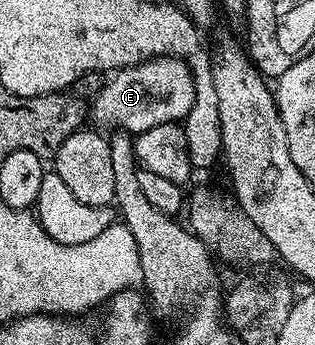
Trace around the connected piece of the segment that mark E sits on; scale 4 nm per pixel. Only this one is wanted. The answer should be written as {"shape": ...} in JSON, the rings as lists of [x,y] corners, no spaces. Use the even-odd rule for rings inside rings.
{"shape":[[[171,56],[147,58],[145,62],[140,62],[137,66],[125,66],[123,70],[117,70],[109,77],[106,86],[91,99],[90,118],[91,121],[97,122],[93,122],[97,127],[116,126],[112,128],[119,128],[121,131],[135,136],[150,128],[158,128],[158,124],[179,123],[181,120],[187,119],[195,99],[196,85],[187,62]]]}

